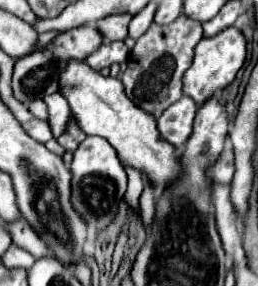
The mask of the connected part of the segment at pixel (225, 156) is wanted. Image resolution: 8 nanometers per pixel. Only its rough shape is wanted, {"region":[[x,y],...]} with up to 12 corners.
{"region":[[231,145],[207,167],[205,175],[213,183],[231,183]]}

